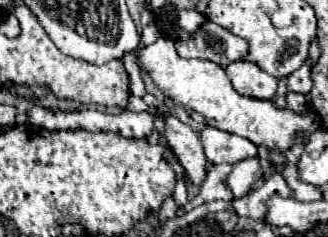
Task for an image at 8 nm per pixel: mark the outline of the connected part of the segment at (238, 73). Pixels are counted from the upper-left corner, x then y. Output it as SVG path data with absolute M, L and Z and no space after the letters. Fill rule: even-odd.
M237 60L237 62L231 62L225 68L225 72L241 96L249 96L257 100L271 100L277 92L279 80L263 72L257 64Z

